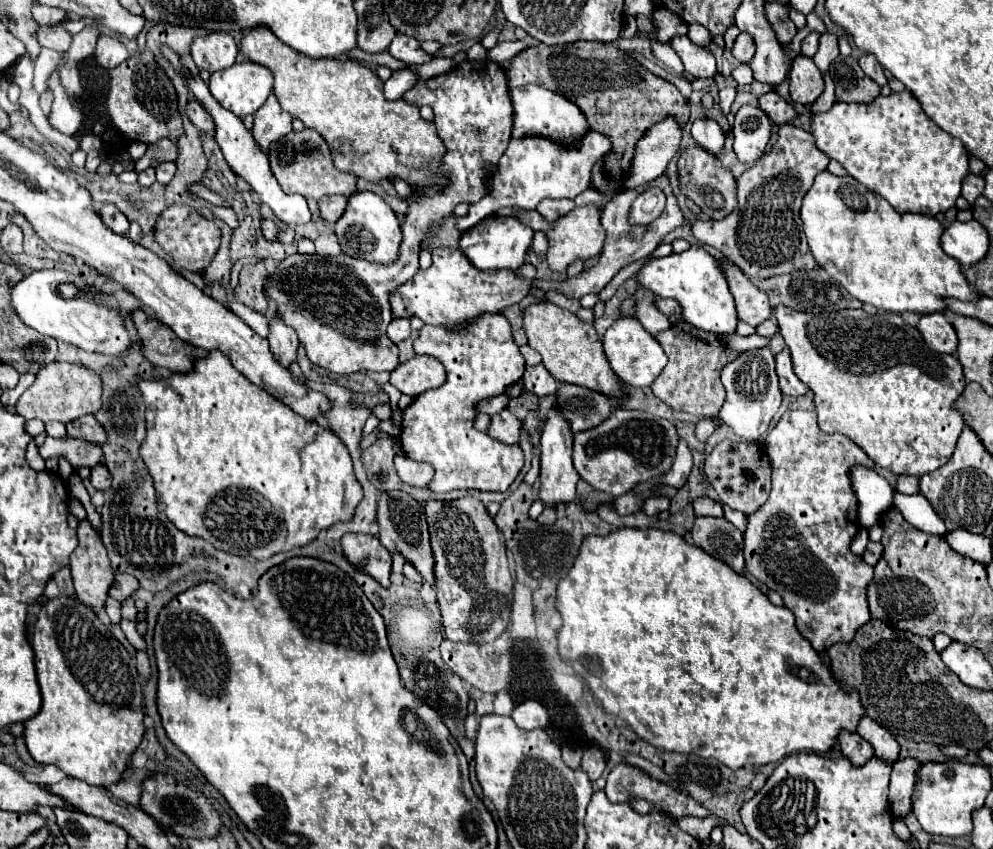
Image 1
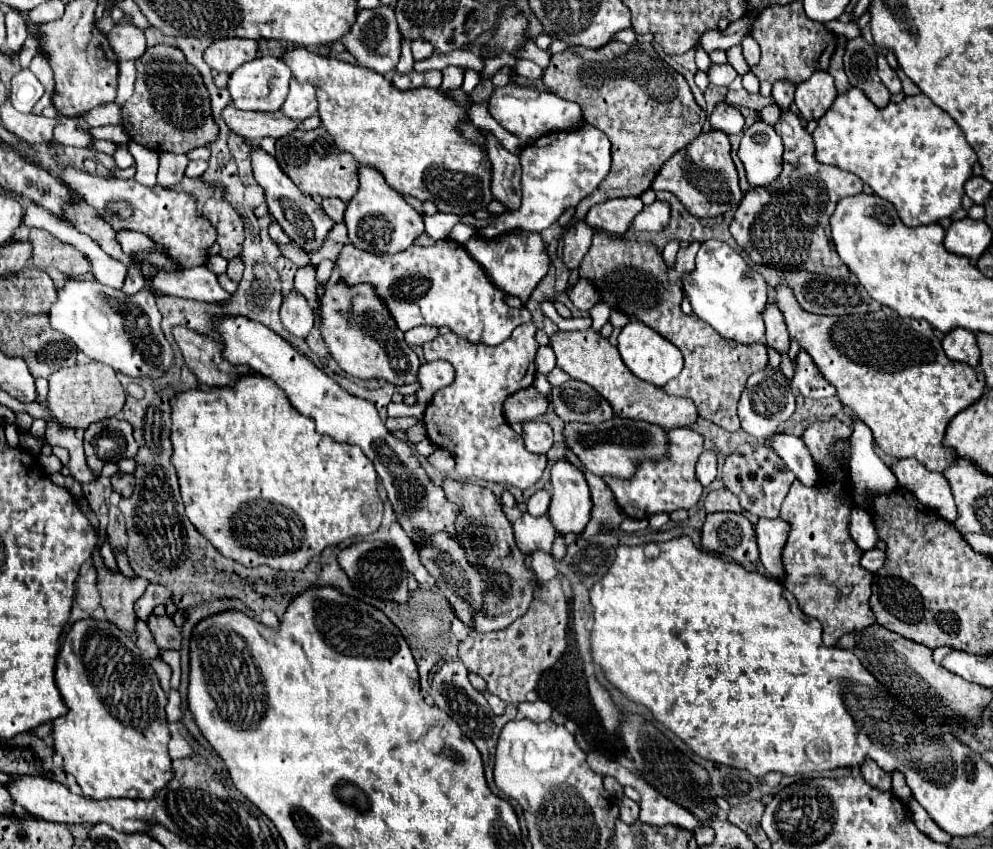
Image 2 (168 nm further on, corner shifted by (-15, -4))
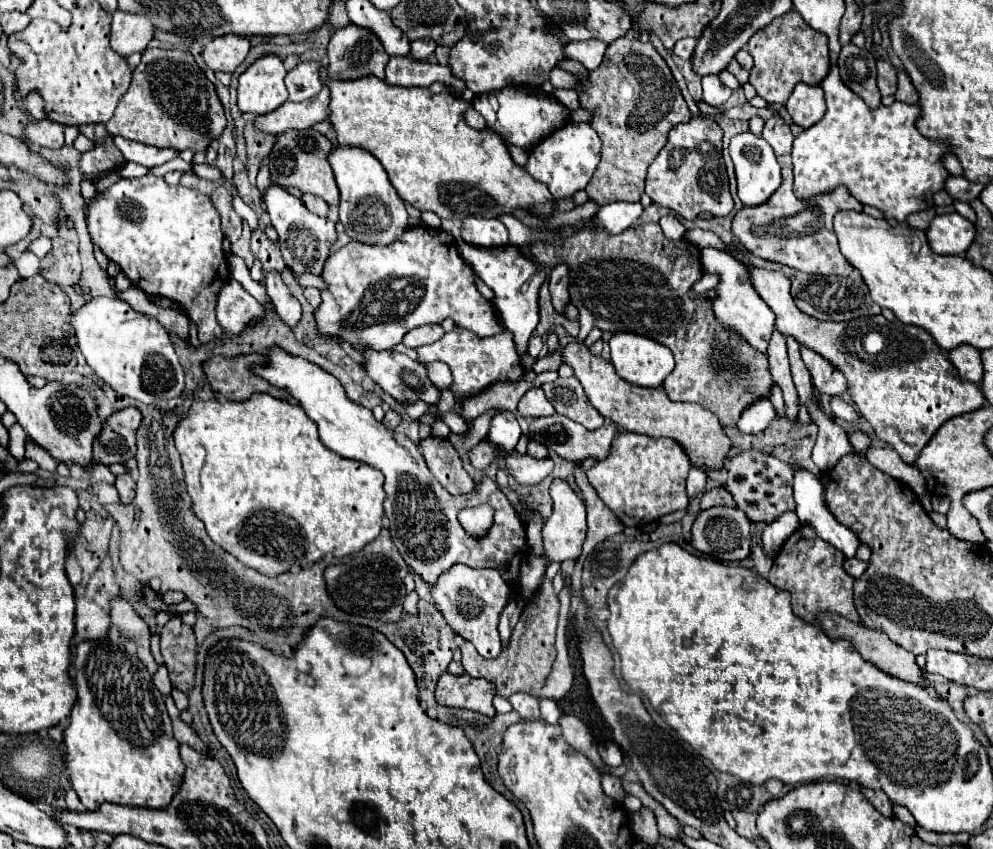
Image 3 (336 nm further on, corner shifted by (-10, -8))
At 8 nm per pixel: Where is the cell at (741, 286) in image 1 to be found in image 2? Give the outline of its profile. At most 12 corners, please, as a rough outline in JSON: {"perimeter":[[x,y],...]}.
{"perimeter":[[773,300],[763,310],[765,342],[789,350],[789,332]]}

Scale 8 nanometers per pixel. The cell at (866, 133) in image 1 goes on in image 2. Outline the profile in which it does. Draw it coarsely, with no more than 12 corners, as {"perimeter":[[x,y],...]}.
{"perimeter":[[839,94],[819,162],[857,174],[907,226],[961,210],[977,162],[925,94]]}

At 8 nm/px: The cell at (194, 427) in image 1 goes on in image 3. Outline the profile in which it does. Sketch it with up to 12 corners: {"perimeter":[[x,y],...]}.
{"perimeter":[[270,394],[174,432],[194,514],[266,576],[360,552],[382,472]]}

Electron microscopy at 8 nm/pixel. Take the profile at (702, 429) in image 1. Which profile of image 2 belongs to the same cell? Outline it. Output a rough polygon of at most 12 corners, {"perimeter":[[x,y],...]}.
{"perimeter":[[705,450],[697,462],[697,480],[709,486],[717,476],[717,452]]}

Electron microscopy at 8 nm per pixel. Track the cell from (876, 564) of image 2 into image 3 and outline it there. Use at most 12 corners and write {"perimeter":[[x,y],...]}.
{"perimeter":[[846,558],[844,570],[852,578],[862,576],[868,562]]}

